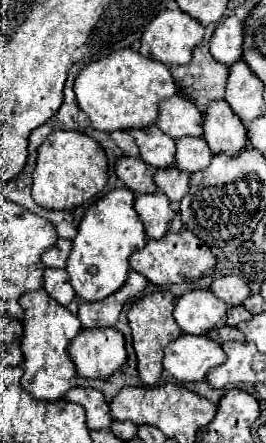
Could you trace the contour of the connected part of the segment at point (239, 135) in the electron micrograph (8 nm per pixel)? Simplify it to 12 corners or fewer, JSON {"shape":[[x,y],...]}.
{"shape":[[225,100],[205,114],[205,142],[213,154],[235,156],[247,128]]}

